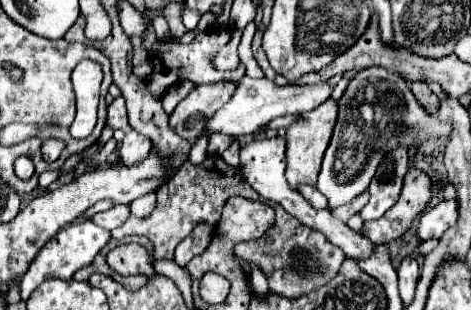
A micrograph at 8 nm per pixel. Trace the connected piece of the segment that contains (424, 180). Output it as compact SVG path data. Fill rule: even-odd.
M410 166L404 178L400 200L382 218L364 222L362 232L374 244L388 244L392 240L398 240L412 228L414 220L424 212L430 200L432 200L430 176L424 170Z

